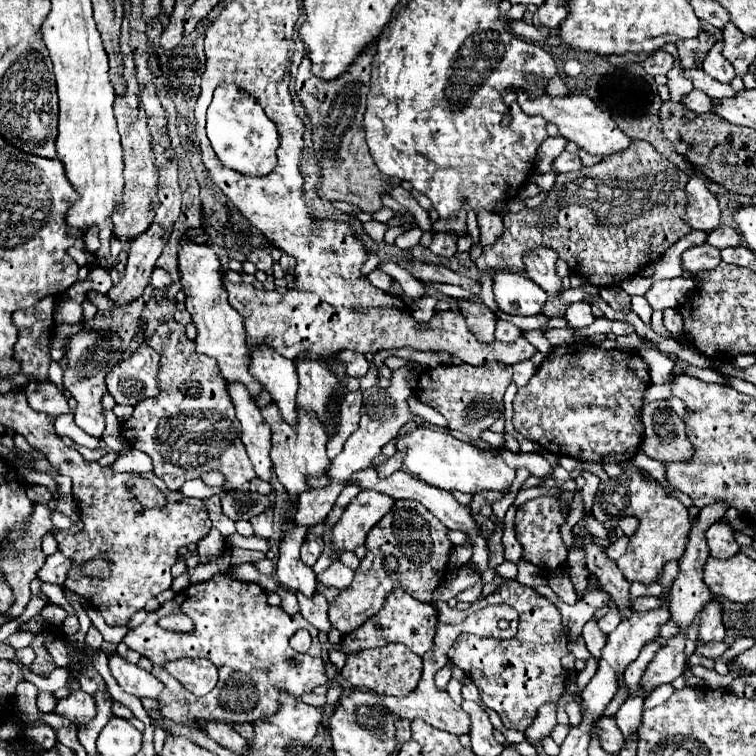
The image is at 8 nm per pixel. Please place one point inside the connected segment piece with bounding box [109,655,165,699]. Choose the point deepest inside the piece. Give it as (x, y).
(132, 679)

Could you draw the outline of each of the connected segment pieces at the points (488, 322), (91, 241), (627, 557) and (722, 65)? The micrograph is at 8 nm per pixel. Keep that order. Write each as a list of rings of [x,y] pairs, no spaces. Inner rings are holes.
[[[457,301],[466,324],[482,343],[490,343],[495,339],[494,331],[497,318],[483,303]]]
[[[93,226],[89,231],[82,237],[85,244],[85,251],[93,253],[95,249],[100,247],[100,241],[98,236],[98,231],[95,226]]]
[[[645,483],[643,489],[635,489],[635,497],[641,497],[641,511],[639,511],[639,529],[633,533],[629,541],[627,553],[617,559],[617,567],[629,583],[657,583],[663,573],[665,563],[675,561],[685,551],[689,541],[689,511],[683,503],[669,497],[661,485]]]
[[[701,21],[701,29],[705,33],[711,33],[713,37],[717,37],[717,45],[713,45],[713,49],[709,51],[709,55],[707,55],[705,63],[703,63],[703,71],[709,73],[711,77],[715,77],[721,83],[729,83],[735,77],[735,69],[723,57],[723,31],[713,27],[713,25],[709,25],[707,21]]]

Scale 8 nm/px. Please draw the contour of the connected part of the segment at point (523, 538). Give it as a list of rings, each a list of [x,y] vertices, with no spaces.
[[[537,497],[537,499],[523,503],[517,509],[515,531],[517,531],[517,541],[523,547],[523,557],[543,571],[553,571],[561,567],[567,559],[567,547],[563,545],[559,537],[559,525],[565,521],[565,517],[567,513],[559,505],[557,497]]]

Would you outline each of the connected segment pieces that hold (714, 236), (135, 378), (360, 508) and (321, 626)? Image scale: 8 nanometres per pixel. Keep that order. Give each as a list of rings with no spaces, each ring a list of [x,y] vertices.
[[[719,225],[715,227],[709,235],[707,235],[707,243],[717,247],[717,249],[725,249],[725,247],[735,247],[739,245],[739,233],[733,227],[725,227]]]
[[[141,345],[131,357],[119,361],[105,377],[107,391],[123,405],[137,405],[147,397],[155,397],[157,365],[159,353],[153,347]]]
[[[361,491],[345,509],[333,527],[333,561],[339,561],[343,551],[355,551],[365,543],[369,529],[393,507],[393,499],[379,491]]]
[[[301,593],[297,595],[299,607],[301,607],[301,615],[319,631],[329,633],[331,631],[331,623],[327,617],[327,601],[321,593],[317,593],[317,597],[313,597],[313,601],[309,601],[309,597],[301,597]]]

